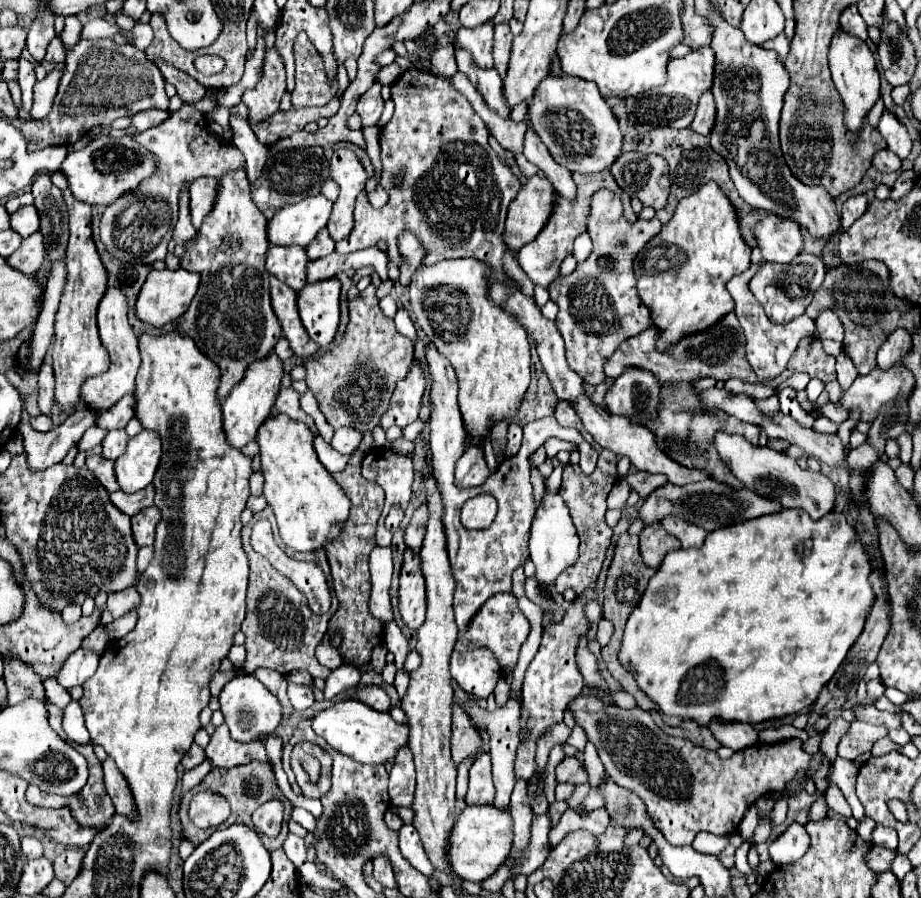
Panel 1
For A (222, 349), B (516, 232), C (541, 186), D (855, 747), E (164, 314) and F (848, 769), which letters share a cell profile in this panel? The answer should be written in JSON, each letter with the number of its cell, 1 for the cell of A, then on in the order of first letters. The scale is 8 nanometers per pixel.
{"A":1,"B":2,"C":2,"D":3,"E":4,"F":5}

